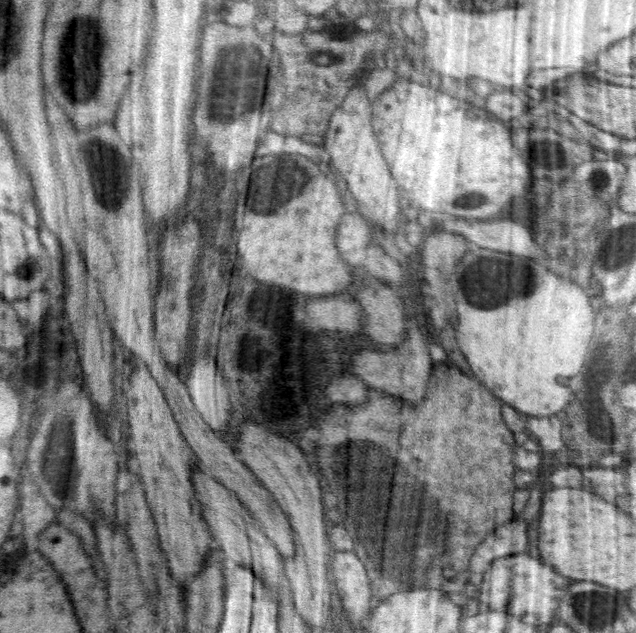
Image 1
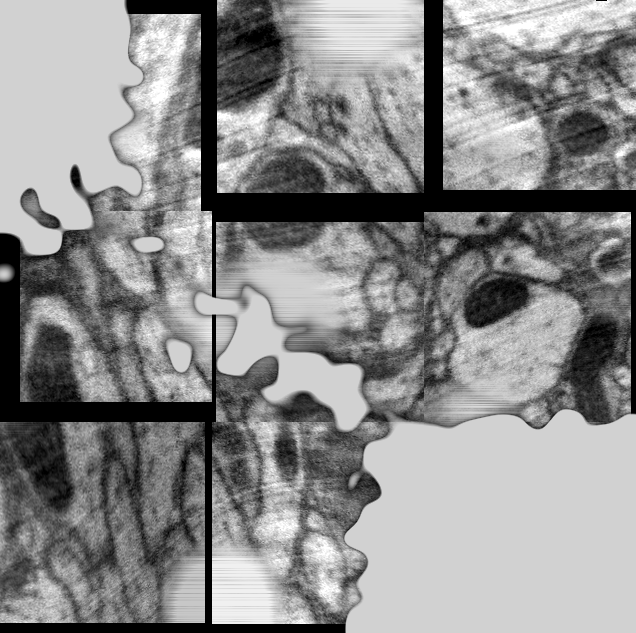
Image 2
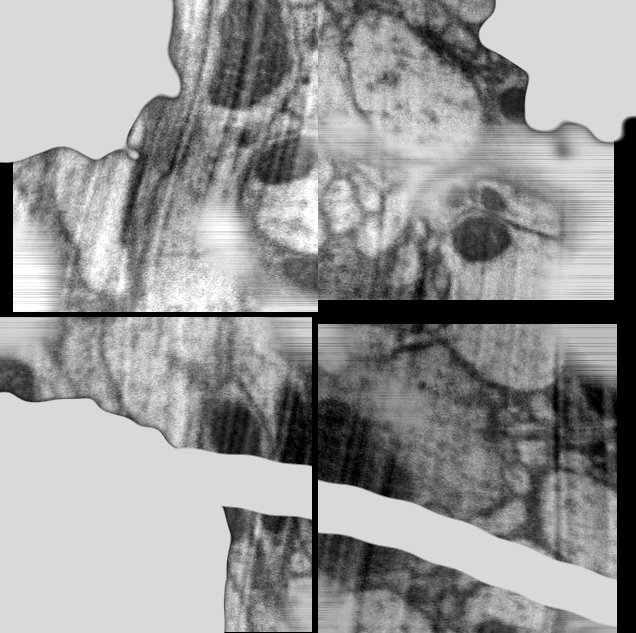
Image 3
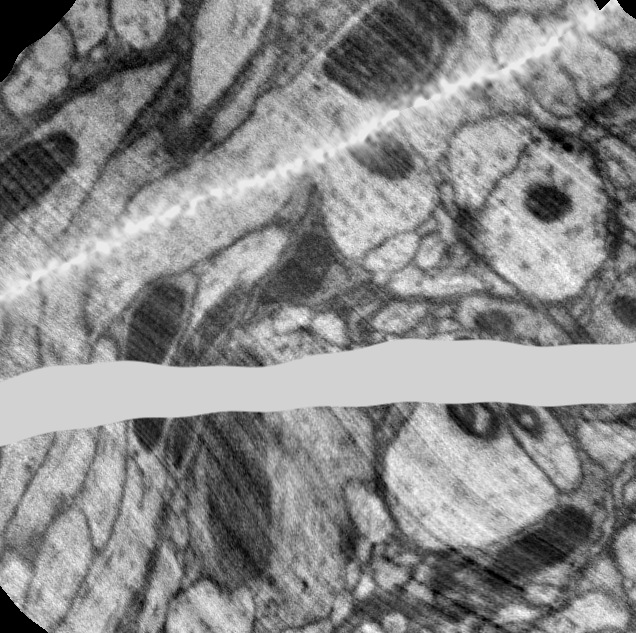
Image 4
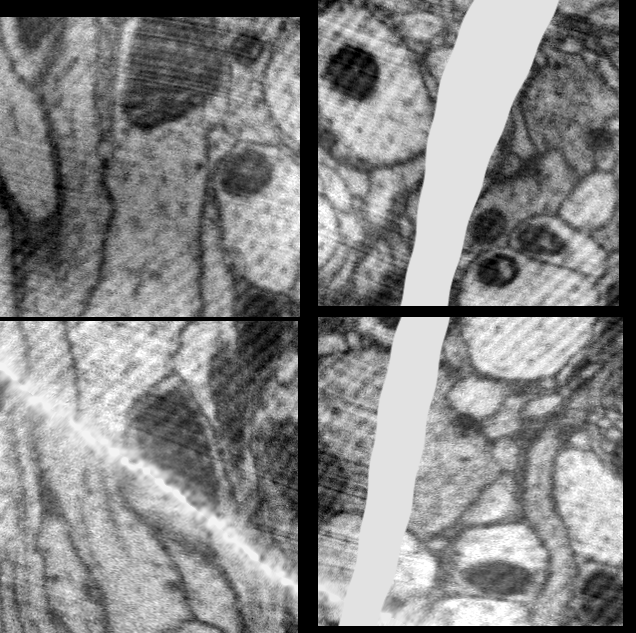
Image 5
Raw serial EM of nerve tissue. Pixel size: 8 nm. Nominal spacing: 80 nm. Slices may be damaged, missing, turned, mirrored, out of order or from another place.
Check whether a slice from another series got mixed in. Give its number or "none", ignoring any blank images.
none

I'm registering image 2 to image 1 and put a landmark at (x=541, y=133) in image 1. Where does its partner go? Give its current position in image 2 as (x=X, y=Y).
(x=578, y=111)

